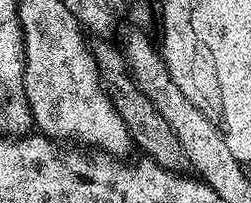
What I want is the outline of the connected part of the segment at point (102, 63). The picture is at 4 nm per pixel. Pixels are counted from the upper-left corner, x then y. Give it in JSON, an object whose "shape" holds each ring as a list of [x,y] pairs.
{"shape":[[[110,41],[91,42],[90,51],[94,54],[96,61],[98,80],[102,82],[102,88],[106,91],[108,101],[112,101],[116,113],[124,121],[124,125],[130,134],[131,144],[137,150],[139,147],[142,150],[139,152],[145,158],[155,159],[161,167],[167,169],[181,168],[184,163],[184,156],[180,149],[180,143],[176,141],[176,135],[172,133],[172,129],[168,126],[168,121],[164,121],[164,117],[160,117],[160,113],[156,113],[152,101],[148,101],[148,97],[144,93],[140,93],[136,81],[126,69],[126,60],[122,58],[121,50],[115,44],[113,47],[112,44],[106,42]]]}

